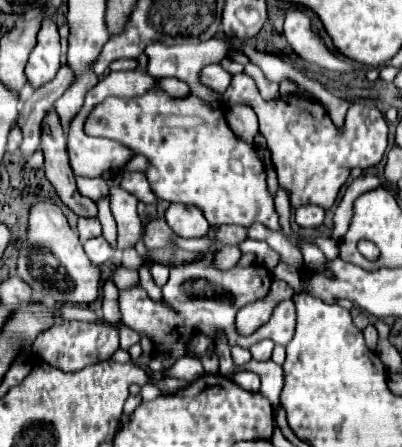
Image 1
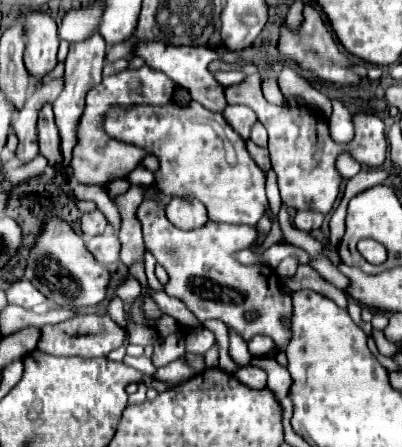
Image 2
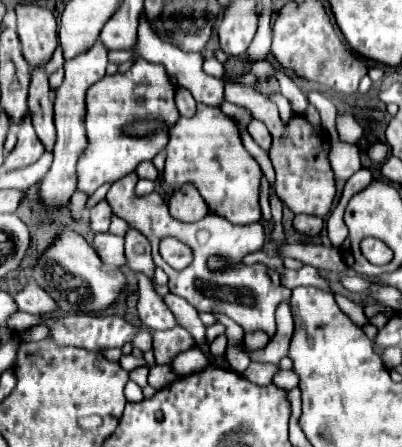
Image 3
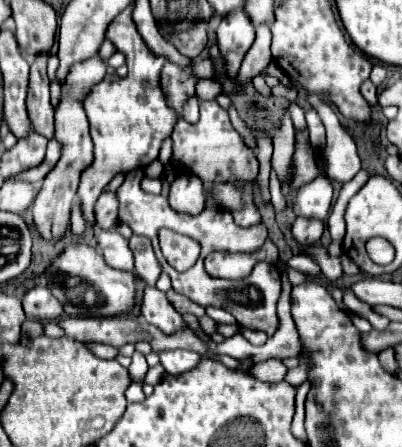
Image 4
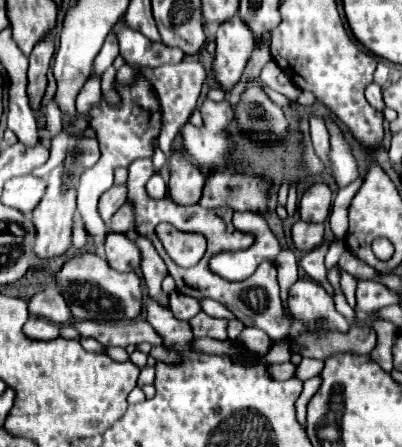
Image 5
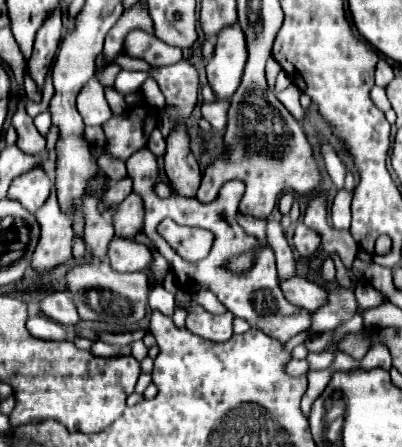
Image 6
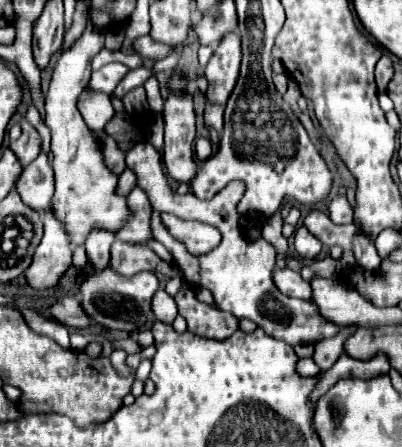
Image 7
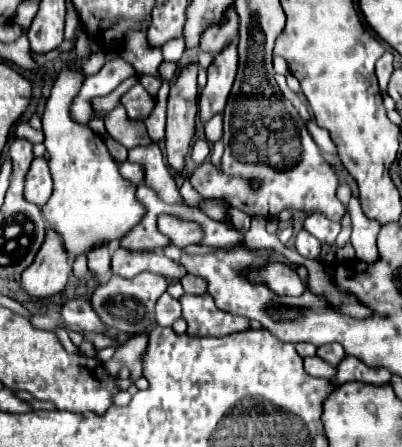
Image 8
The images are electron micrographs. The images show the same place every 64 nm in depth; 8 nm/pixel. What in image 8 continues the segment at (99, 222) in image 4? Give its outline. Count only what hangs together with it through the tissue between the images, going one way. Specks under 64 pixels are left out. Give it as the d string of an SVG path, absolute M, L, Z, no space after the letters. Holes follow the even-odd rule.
M124 162L124 164L120 166L120 174L124 176L124 180L128 180L130 184L136 184L136 186L144 180L144 172L142 172L142 168L140 168L138 164Z

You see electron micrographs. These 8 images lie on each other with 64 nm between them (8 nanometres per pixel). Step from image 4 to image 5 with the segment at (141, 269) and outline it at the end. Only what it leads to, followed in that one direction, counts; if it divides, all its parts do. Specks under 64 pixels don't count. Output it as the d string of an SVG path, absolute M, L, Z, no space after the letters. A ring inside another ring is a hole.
M140 236L136 240L136 246L140 248L140 254L142 254L142 260L140 260L140 272L144 276L144 282L146 282L146 288L148 288L148 294L152 298L156 298L160 304L168 304L168 294L162 292L160 284L162 284L162 278L166 276L166 264L162 262L162 258L156 254L152 242L144 236Z

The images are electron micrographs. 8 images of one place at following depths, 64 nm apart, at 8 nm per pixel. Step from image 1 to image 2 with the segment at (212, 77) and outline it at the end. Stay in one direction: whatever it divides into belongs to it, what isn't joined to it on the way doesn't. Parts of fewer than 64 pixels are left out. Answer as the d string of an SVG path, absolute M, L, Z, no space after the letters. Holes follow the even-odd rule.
M214 72L214 80L216 80L218 84L222 84L224 88L240 82L242 78L244 78L244 74L240 74L240 72Z

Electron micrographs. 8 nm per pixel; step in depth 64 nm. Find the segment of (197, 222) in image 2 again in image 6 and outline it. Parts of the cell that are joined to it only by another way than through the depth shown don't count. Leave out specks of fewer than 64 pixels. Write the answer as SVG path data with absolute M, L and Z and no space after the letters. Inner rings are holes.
M180 124L166 140L164 170L176 194L184 198L196 198L196 192L202 182L202 172L194 154L190 152L184 124Z

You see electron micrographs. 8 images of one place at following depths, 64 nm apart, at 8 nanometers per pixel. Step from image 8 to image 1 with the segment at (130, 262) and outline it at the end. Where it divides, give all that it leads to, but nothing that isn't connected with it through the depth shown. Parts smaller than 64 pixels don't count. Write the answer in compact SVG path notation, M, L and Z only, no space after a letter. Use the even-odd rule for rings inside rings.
M102 236L84 242L84 252L90 256L90 260L94 264L104 264L104 262L112 260L112 256L114 256L114 250L108 246L108 242Z

